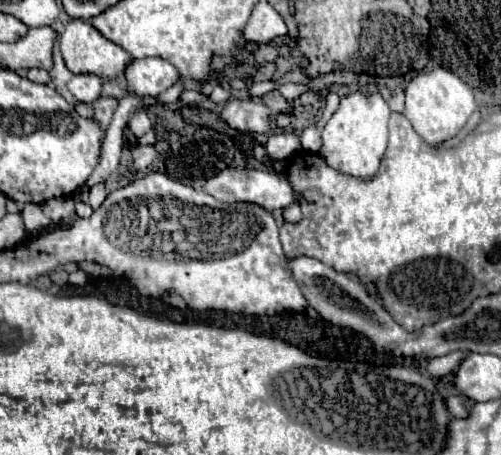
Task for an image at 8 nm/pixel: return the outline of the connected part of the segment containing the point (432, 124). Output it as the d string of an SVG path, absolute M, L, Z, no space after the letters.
M437 67L433 71L420 71L405 89L403 115L411 121L415 133L429 145L439 145L459 135L473 111L477 111L477 103L471 87L443 67Z

